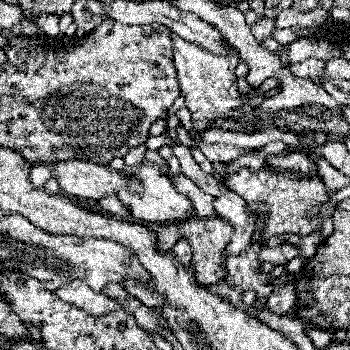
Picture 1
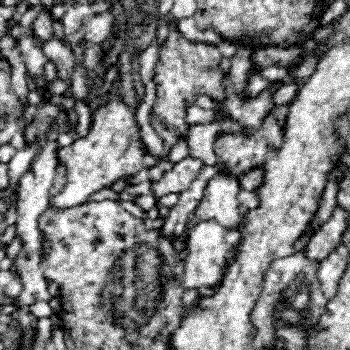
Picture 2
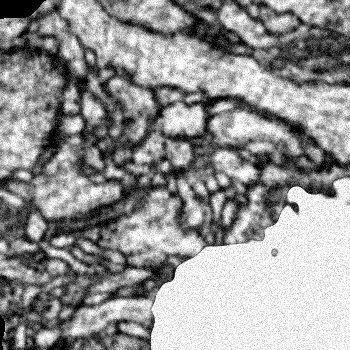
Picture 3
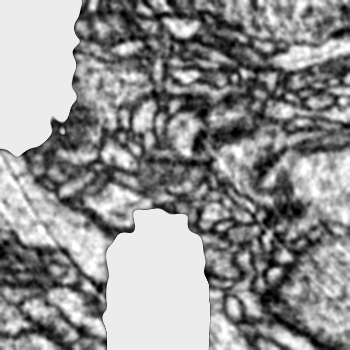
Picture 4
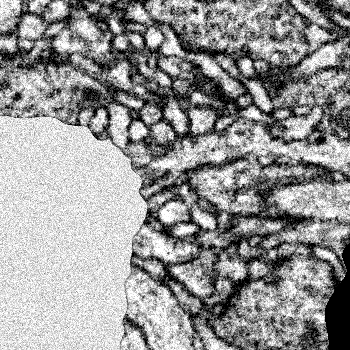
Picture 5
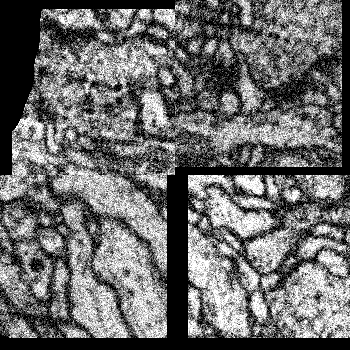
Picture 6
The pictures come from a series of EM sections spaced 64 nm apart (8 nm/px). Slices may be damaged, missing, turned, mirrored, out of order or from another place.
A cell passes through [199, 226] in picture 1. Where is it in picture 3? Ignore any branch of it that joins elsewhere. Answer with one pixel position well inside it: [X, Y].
[137, 105]

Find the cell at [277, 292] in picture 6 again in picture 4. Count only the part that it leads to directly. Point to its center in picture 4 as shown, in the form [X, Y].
[345, 289]

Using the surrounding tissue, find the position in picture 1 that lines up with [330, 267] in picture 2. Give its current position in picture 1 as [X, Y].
[86, 298]

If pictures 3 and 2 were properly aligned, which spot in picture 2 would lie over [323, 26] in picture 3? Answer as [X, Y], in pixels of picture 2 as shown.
[324, 326]

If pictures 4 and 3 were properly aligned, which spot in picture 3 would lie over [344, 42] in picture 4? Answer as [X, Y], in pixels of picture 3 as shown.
[47, 346]

